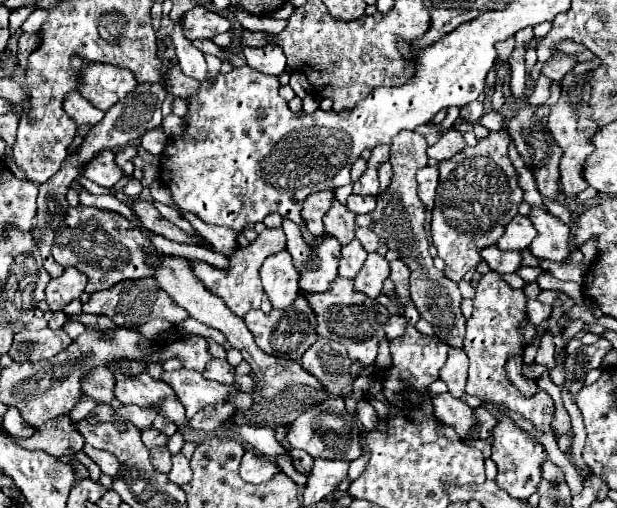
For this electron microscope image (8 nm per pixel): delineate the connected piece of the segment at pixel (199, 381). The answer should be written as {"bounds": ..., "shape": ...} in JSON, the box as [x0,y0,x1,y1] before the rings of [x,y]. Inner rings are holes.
{"bounds":[163,370,241,418],"shape":[[[177,370],[177,372],[165,372],[163,382],[171,384],[171,388],[177,392],[179,400],[185,404],[185,412],[191,418],[195,412],[205,408],[207,404],[217,404],[217,402],[227,402],[231,396],[241,394],[237,386],[225,386],[217,384],[215,380],[203,378],[201,372],[193,370]]]}

